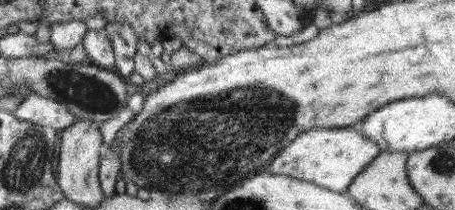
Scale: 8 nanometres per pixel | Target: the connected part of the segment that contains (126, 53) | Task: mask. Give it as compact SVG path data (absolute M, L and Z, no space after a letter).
M114 21L105 25L105 32L110 39L115 55L115 65L123 78L128 78L134 71L134 55L138 39L132 27L124 21Z

